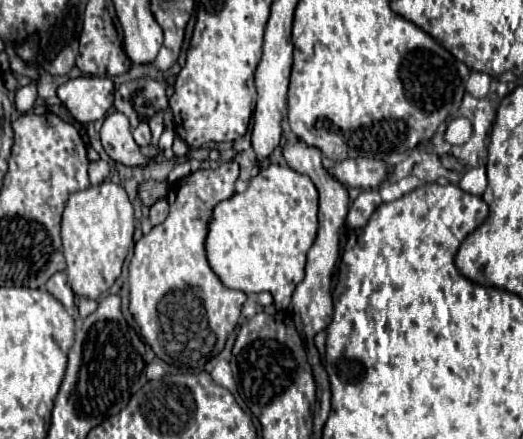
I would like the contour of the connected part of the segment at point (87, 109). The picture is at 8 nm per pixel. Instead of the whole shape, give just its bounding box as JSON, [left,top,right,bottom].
[57,77,115,123]

